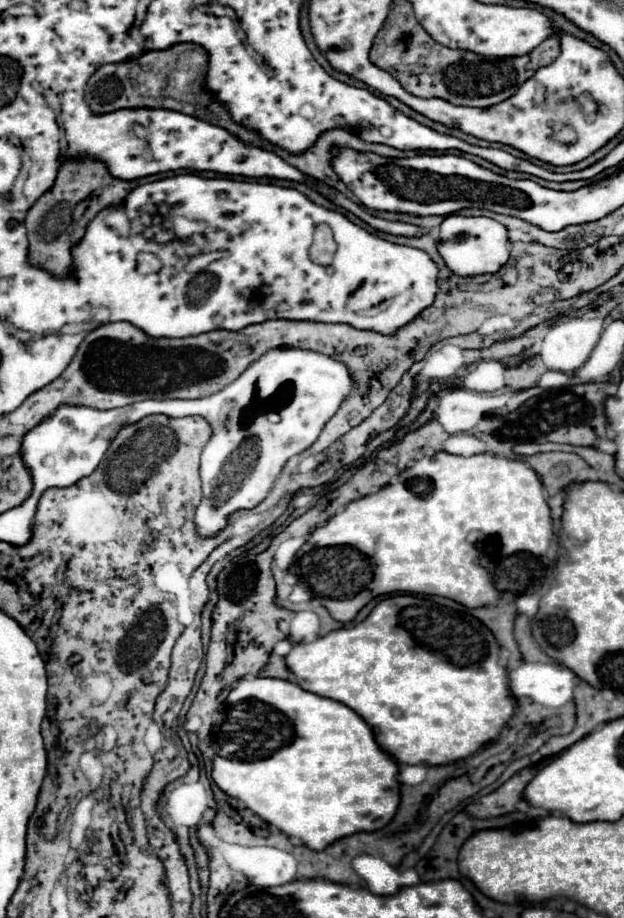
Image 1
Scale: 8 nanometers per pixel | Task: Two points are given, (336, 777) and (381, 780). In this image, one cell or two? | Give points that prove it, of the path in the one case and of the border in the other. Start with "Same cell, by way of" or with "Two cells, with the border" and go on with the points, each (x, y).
Same cell, by way of (361, 790)

